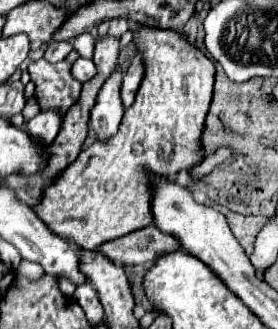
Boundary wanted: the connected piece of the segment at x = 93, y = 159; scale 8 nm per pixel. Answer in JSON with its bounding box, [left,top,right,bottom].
[32,26,214,266]

